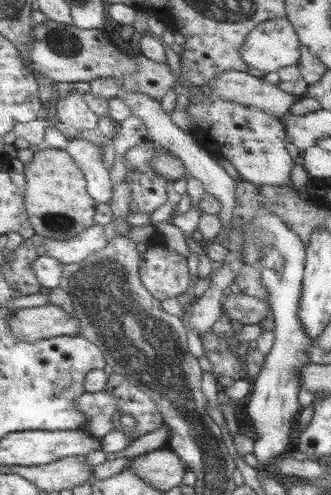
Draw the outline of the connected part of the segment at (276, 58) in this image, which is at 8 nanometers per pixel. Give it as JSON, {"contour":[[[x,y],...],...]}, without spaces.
{"contour":[[[286,16],[260,23],[242,46],[242,59],[262,74],[296,65],[300,58],[299,35]]]}

